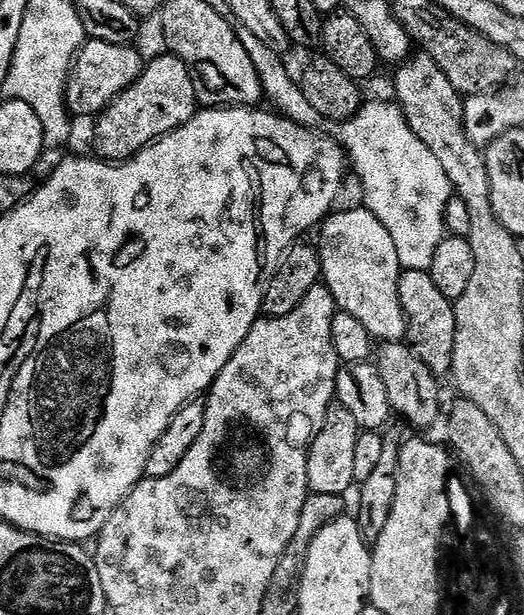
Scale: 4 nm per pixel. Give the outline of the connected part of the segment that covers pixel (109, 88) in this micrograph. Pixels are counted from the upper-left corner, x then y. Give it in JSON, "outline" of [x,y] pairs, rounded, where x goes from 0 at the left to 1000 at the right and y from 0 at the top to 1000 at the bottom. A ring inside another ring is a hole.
{"outline":[[[166,65],[155,76],[134,112],[126,141],[126,169],[145,190],[179,190],[227,159],[231,151],[267,128],[275,111],[263,85],[254,75],[219,75],[216,70]]]}

